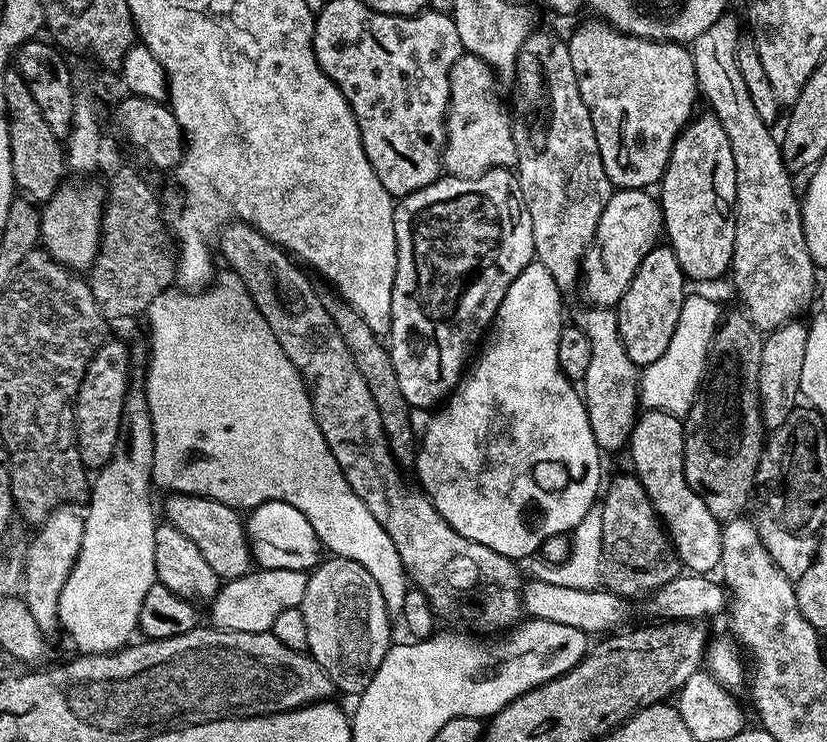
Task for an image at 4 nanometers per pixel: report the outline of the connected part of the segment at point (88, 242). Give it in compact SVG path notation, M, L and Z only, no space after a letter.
M61 183L55 194L43 205L40 214L40 244L43 251L49 252L64 268L77 274L91 269L100 245L100 213L104 207L104 192L96 184L88 184L83 188L80 184Z

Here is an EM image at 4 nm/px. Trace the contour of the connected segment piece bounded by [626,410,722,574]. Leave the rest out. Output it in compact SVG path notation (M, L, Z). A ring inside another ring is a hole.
M644 410L636 417L636 424L632 428L632 435L628 437L627 451L632 451L631 471L640 479L654 510L660 516L660 523L664 531L672 540L676 548L676 556L681 565L692 574L712 574L720 567L722 558L722 524L710 514L710 506L686 482L684 473L684 426L679 416L659 410Z

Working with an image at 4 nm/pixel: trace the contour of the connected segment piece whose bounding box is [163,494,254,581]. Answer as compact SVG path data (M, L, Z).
M172 494L164 504L163 519L173 524L194 546L198 546L202 558L218 574L221 581L245 576L253 567L252 549L248 546L248 530L241 513L209 496L185 496Z

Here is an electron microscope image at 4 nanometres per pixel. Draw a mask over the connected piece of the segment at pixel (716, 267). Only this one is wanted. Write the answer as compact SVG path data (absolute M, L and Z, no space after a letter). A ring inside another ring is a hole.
M699 116L689 120L677 136L672 147L672 157L668 159L668 169L664 171L664 178L658 185L660 210L664 214L663 235L689 281L716 280L723 272L725 275L731 269L736 233L736 167L734 154L730 150L730 138L726 138L726 130L722 130L722 122L718 122L716 116Z

